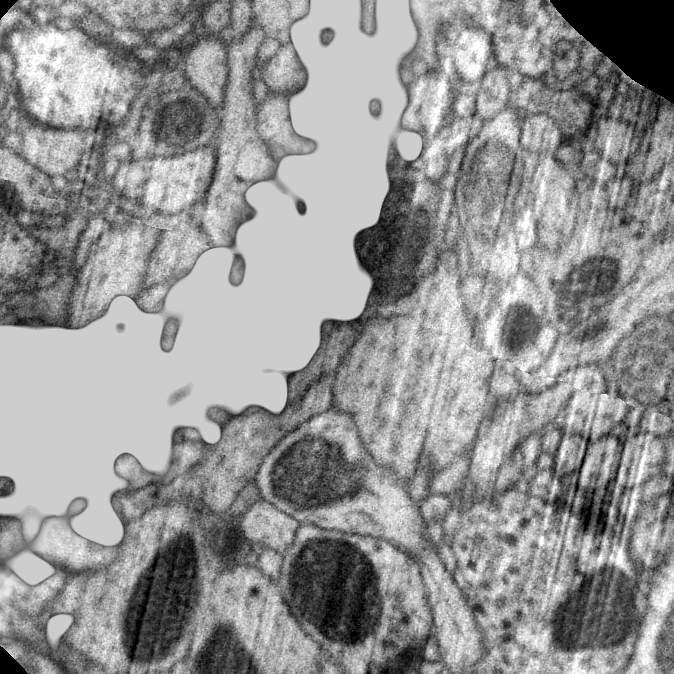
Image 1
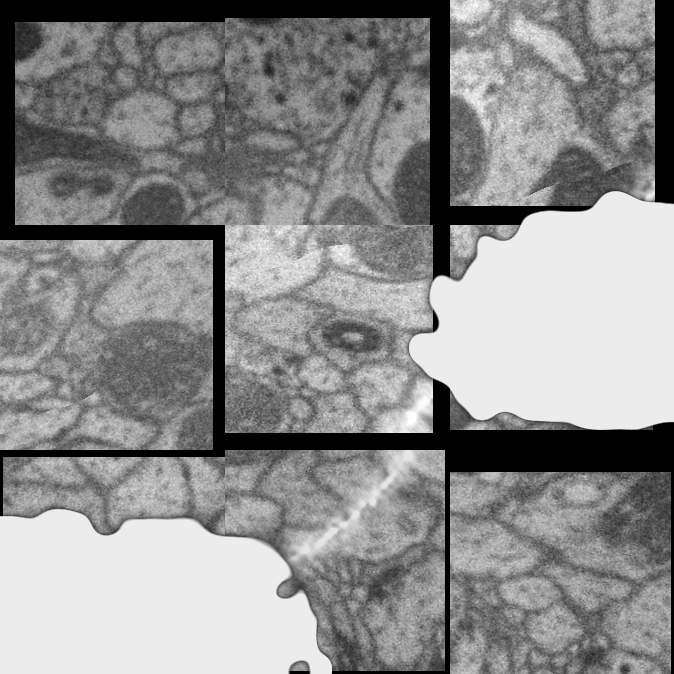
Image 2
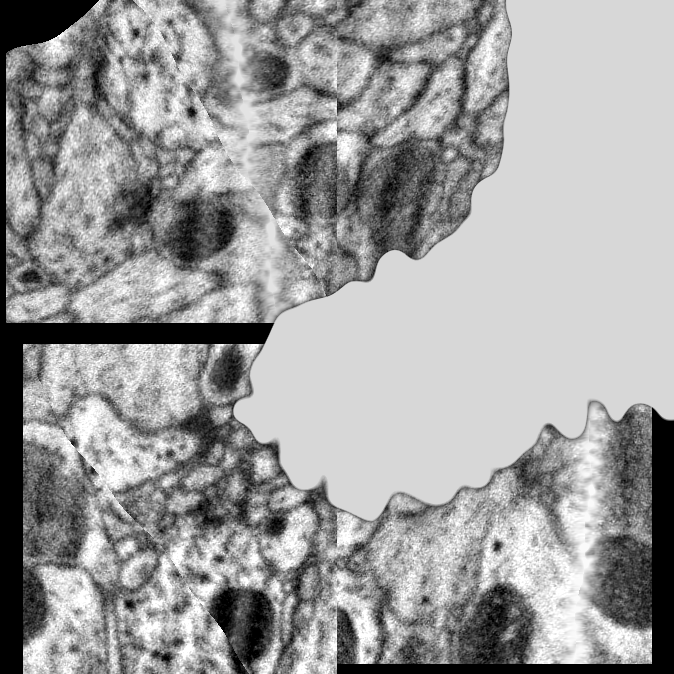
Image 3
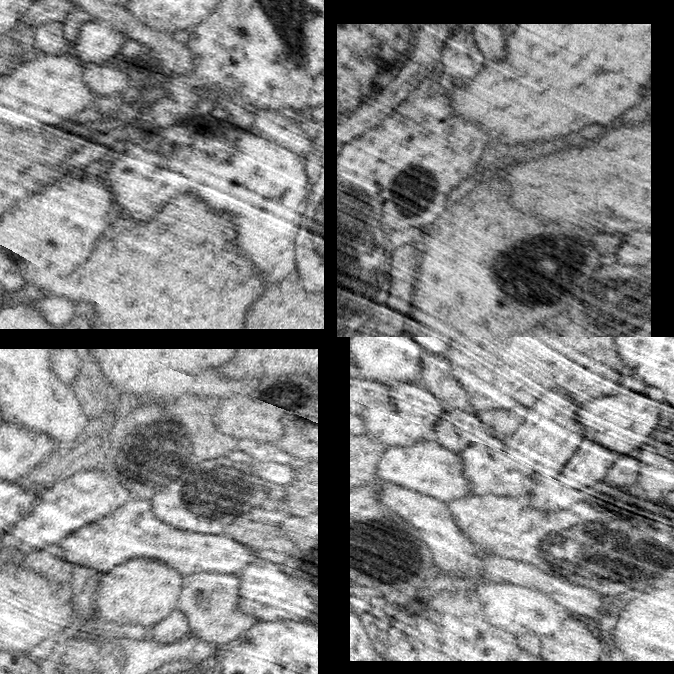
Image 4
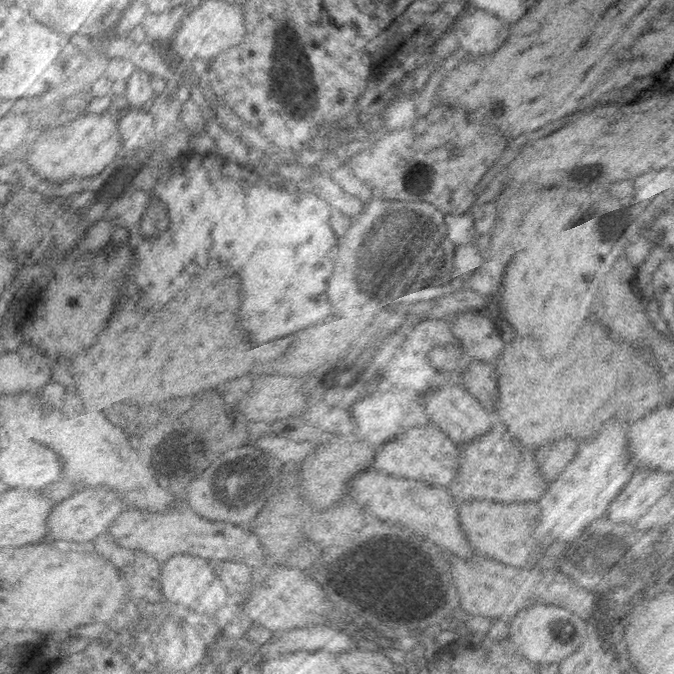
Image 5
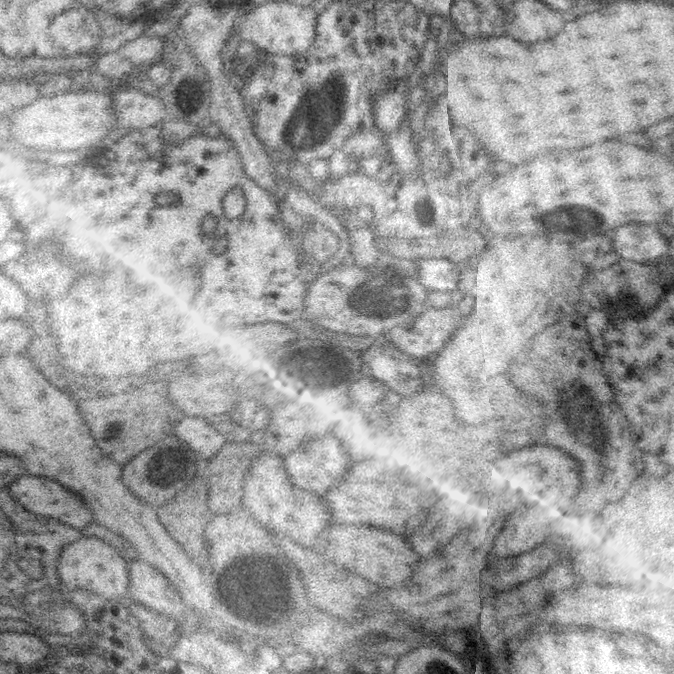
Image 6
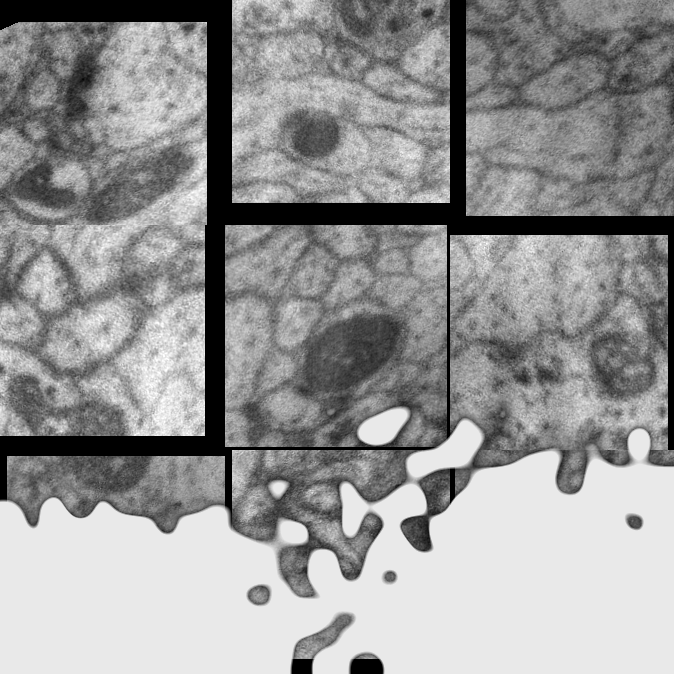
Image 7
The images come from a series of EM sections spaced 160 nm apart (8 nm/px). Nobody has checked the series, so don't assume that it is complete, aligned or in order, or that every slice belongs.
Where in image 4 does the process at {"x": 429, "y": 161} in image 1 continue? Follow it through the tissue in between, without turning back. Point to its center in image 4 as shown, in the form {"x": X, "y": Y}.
{"x": 8, "y": 453}

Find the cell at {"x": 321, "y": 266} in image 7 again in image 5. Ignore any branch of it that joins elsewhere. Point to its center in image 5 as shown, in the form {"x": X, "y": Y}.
{"x": 428, "y": 454}

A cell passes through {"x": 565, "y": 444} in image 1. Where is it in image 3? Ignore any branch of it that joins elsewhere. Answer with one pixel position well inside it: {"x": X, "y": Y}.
{"x": 265, "y": 464}

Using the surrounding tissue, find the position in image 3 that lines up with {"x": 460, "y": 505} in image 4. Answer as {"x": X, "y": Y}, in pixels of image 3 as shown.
{"x": 181, "y": 315}

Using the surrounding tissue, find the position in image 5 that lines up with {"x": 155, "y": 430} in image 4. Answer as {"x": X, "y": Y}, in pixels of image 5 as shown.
{"x": 189, "y": 423}

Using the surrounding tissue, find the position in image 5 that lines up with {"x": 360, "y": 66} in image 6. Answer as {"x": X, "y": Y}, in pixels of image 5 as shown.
{"x": 304, "y": 50}

